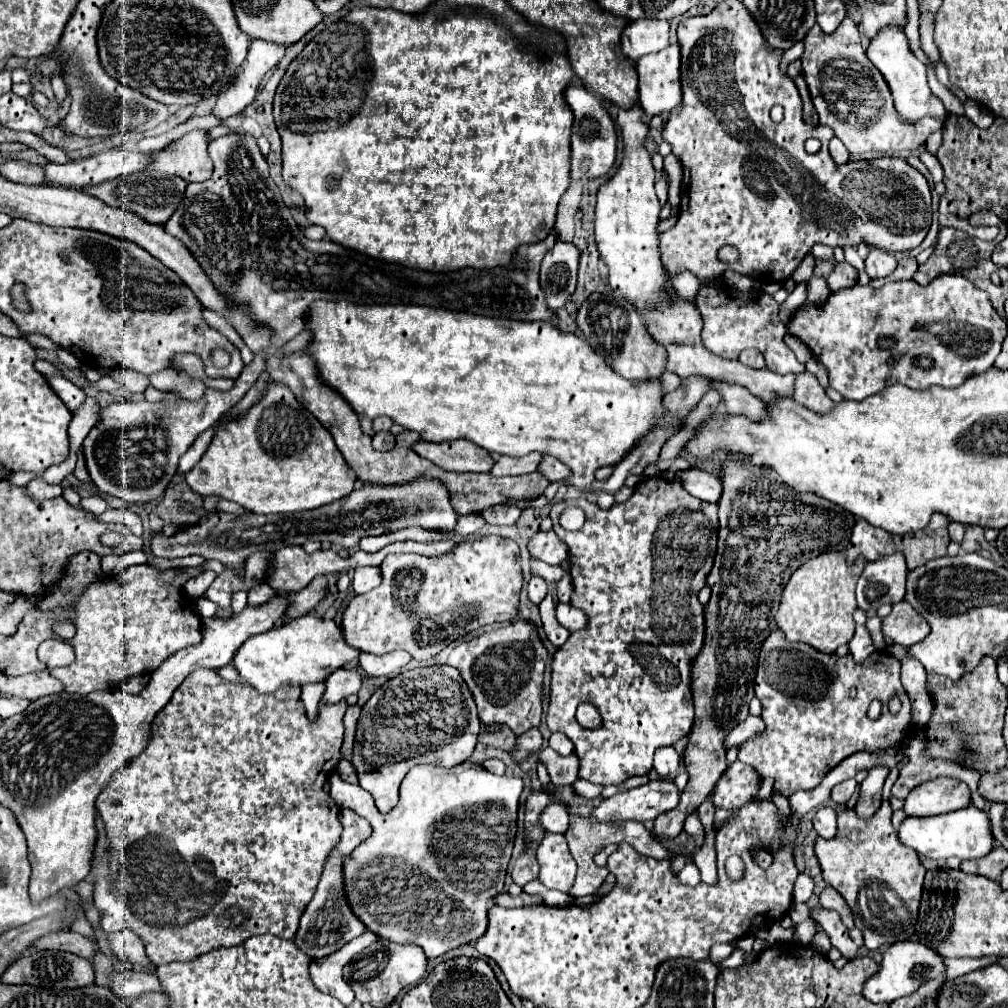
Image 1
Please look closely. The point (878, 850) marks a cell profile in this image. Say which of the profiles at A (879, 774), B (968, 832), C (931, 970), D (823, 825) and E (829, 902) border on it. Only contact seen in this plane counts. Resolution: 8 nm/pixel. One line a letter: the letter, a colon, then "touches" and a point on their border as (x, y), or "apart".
A: touches (880, 802)
B: touches (907, 845)
C: touches (897, 941)
D: touches (835, 833)
E: touches (845, 902)

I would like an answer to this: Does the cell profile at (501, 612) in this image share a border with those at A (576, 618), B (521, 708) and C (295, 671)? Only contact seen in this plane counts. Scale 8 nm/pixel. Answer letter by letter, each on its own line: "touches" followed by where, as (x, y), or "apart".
A: apart
B: touches (503, 624)
C: touches (346, 642)

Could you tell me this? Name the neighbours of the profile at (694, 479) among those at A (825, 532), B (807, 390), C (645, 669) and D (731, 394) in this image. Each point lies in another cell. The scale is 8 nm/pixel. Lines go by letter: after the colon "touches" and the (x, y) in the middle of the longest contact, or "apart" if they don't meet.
A: touches (720, 490)
B: apart
C: touches (691, 493)
D: apart

